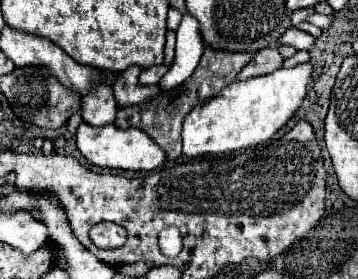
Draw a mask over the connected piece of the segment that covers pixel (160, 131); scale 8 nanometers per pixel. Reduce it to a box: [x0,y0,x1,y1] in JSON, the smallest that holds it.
[116,49,252,159]

